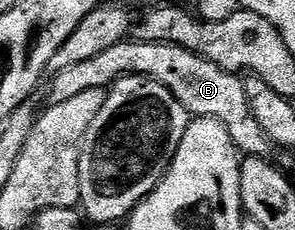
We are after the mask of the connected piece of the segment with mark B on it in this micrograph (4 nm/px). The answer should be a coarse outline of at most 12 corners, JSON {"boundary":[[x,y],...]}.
{"boundary":[[127,40],[49,79],[51,106],[128,74],[261,158],[243,79],[171,42]]}

